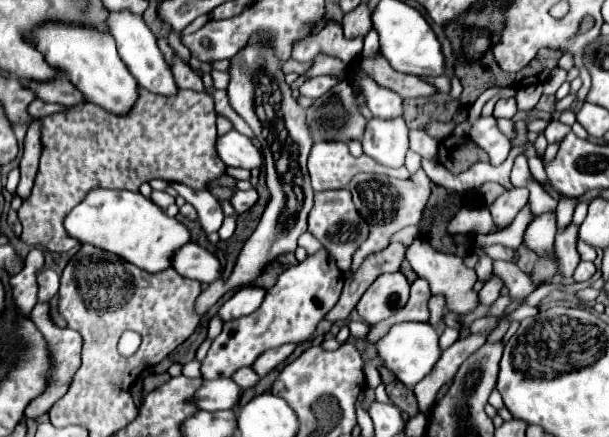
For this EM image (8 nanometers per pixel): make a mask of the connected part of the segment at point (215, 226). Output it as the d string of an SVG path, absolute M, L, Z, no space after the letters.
M175 184L175 188L179 188L179 194L189 204L195 206L195 210L199 214L199 222L201 222L201 226L203 226L203 230L207 234L213 234L213 232L217 232L221 228L225 214L223 214L221 204L211 196L211 192L195 192L195 190L187 188L187 186L183 188L181 184Z

